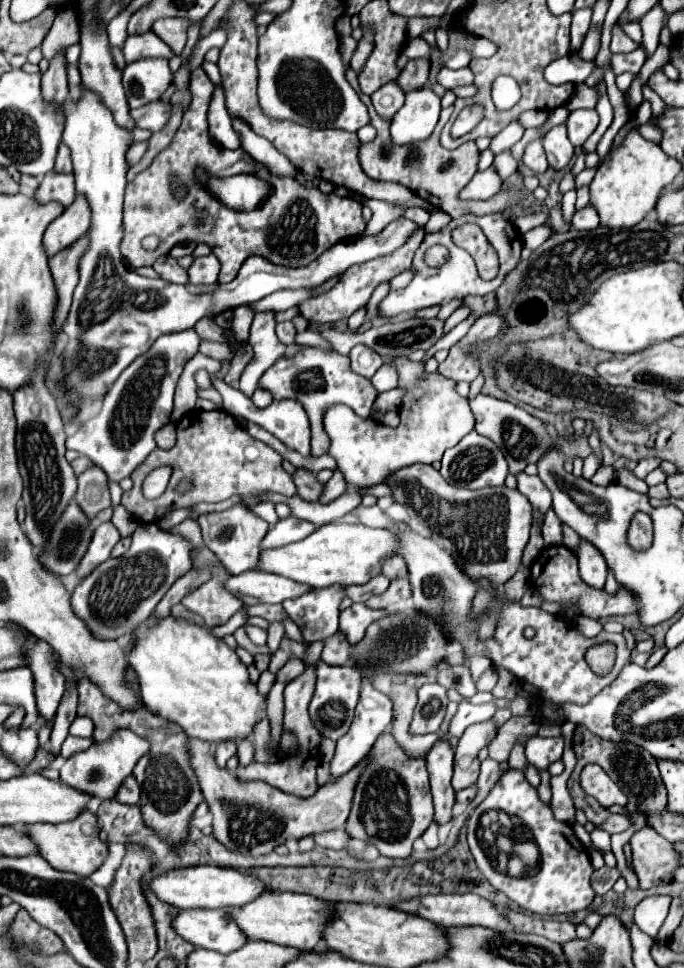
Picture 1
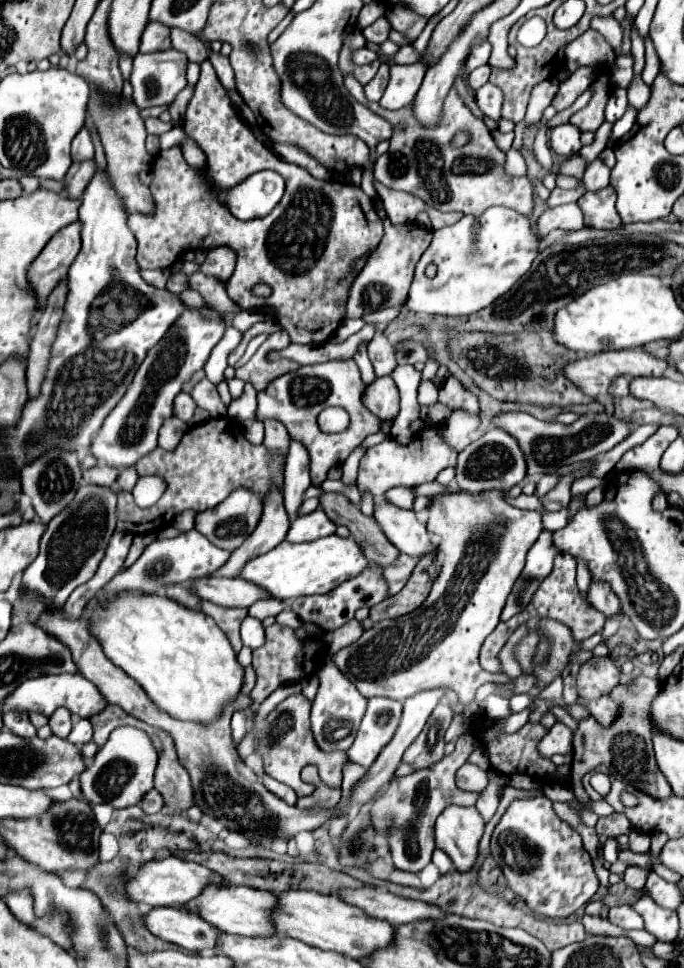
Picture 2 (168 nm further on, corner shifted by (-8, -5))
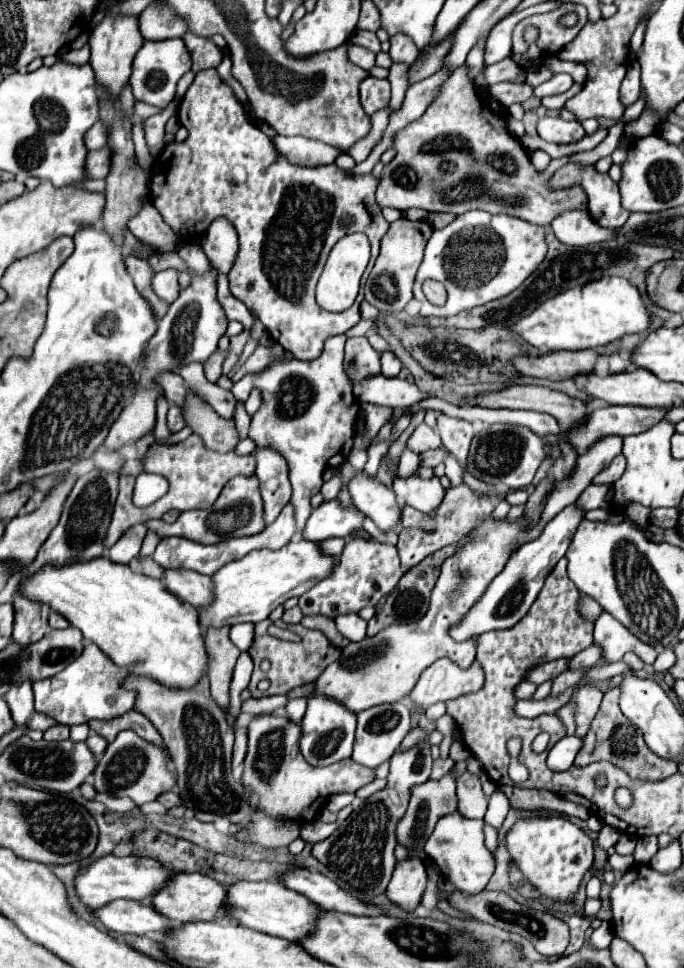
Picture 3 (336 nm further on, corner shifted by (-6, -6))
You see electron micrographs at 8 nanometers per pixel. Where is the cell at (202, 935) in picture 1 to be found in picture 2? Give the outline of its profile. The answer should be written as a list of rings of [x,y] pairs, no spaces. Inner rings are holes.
[[[154,907],[142,915],[142,921],[152,935],[188,951],[214,949],[220,933],[196,913],[178,907]]]

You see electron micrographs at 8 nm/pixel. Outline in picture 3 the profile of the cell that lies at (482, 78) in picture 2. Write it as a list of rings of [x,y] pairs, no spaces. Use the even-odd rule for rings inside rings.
[[[506,58],[502,62],[496,62],[492,66],[484,68],[484,80],[488,84],[496,84],[496,82],[510,82],[512,78],[516,78],[520,72],[520,64],[516,64],[512,58]]]

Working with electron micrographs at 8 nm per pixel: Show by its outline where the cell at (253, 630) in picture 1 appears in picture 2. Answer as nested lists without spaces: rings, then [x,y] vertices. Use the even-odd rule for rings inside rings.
[[[246,617],[242,621],[242,627],[240,627],[240,635],[242,635],[242,643],[250,649],[256,649],[256,647],[262,647],[264,645],[264,627],[262,623],[256,619],[256,617]]]

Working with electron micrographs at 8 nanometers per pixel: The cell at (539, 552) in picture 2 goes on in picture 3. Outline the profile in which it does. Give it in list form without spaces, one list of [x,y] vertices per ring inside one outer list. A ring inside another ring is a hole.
[[[572,504],[566,510],[562,510],[558,516],[554,516],[550,520],[550,524],[546,524],[546,530],[542,530],[542,534],[534,542],[528,542],[526,546],[520,546],[510,556],[502,574],[498,574],[494,578],[494,582],[490,584],[490,590],[486,590],[486,594],[480,598],[478,606],[474,606],[474,610],[470,610],[470,614],[458,626],[454,626],[454,630],[450,630],[452,638],[460,642],[460,640],[474,638],[474,636],[480,636],[480,634],[490,632],[490,630],[510,628],[518,620],[522,620],[524,614],[530,610],[532,602],[536,600],[536,596],[540,594],[540,590],[544,586],[544,580],[548,578],[550,570],[566,554],[570,538],[574,536],[574,530],[578,528],[578,522],[582,518],[584,518],[584,512],[576,510],[574,504]]]

